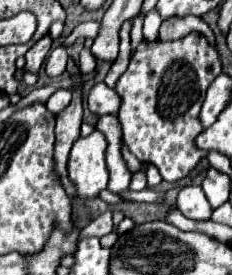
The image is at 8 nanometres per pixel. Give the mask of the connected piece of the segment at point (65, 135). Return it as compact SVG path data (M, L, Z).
M77 86L73 88L71 104L57 114L57 126L55 126L57 142L55 142L55 156L53 156L55 160L53 172L59 176L61 186L65 188L65 194L71 198L77 196L77 190L73 182L67 178L67 160L69 160L73 142L79 138L81 116L83 116L83 100L81 100L81 86Z

